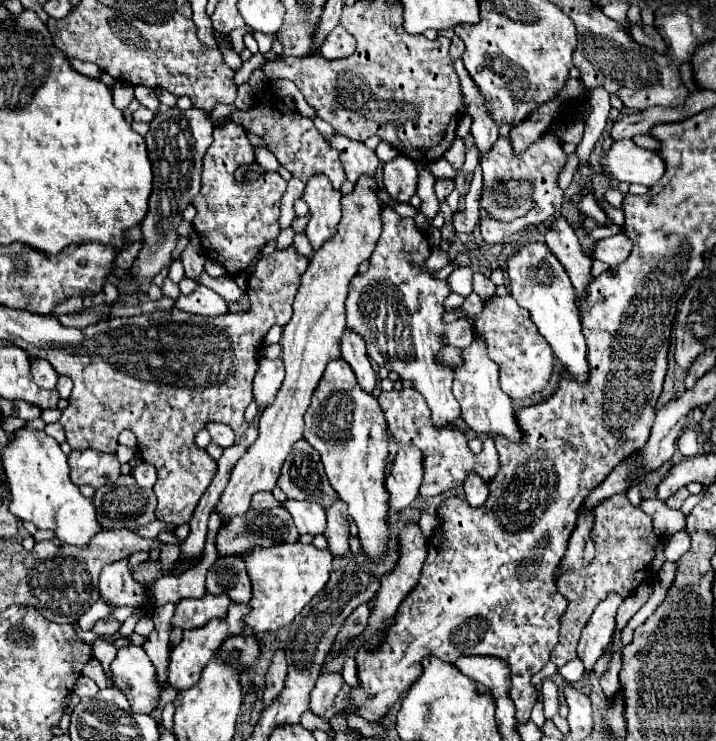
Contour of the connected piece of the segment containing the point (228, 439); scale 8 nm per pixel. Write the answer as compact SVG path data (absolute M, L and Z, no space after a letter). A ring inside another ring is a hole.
M210 422L210 426L206 426L206 430L210 432L212 440L222 446L222 448L228 448L234 444L234 432L230 430L230 426L222 426L222 424L216 424L216 422Z

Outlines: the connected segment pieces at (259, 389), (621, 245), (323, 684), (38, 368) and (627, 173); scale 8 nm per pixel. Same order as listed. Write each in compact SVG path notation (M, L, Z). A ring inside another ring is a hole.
M262 358L258 374L254 378L254 400L256 400L260 410L268 408L276 400L276 394L282 386L282 380L284 380L282 360L280 358L276 358L276 360Z
M624 232L606 238L606 240L598 240L594 246L594 258L606 262L608 266L616 266L622 264L632 252L632 238Z
M322 674L310 694L310 712L324 716L324 712L334 704L336 694L340 692L344 680L340 674Z
M32 360L32 376L38 386L48 390L52 390L58 380L58 372L46 360Z
M618 140L618 142L614 142L610 146L608 156L600 158L600 166L604 168L604 172L612 174L620 182L628 182L628 184L638 182L638 184L644 184L644 186L654 186L666 172L664 158L658 152L648 150L648 148L640 148L632 140Z

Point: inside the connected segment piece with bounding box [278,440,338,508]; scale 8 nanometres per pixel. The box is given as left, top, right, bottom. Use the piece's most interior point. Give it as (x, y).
(302, 478)

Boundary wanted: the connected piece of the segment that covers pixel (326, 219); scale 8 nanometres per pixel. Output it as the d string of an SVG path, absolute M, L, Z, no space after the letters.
M318 176L306 182L304 202L310 208L310 222L306 234L312 244L312 250L320 250L336 234L342 214L340 198L342 194L332 190L328 178Z

